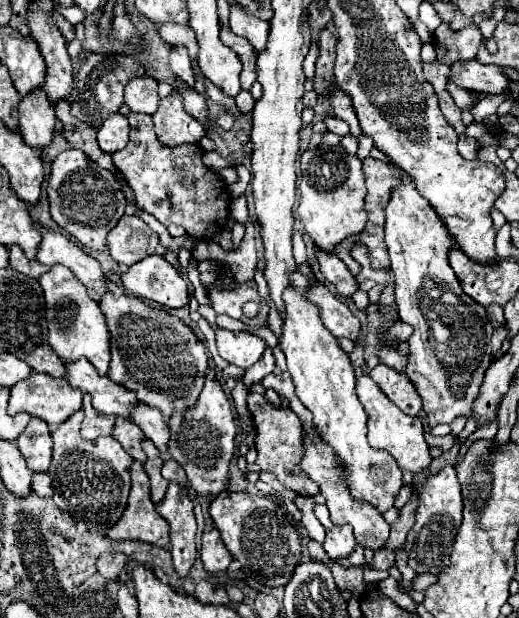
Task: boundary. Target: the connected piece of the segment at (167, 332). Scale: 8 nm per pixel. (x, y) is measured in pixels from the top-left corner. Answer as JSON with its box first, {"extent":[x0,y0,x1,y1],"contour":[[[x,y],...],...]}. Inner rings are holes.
{"extent":[99,293,207,419],"contour":[[[105,293],[99,301],[111,333],[109,379],[133,391],[145,405],[157,407],[165,419],[195,405],[207,371],[205,345],[175,315],[143,303],[133,295]]]}

